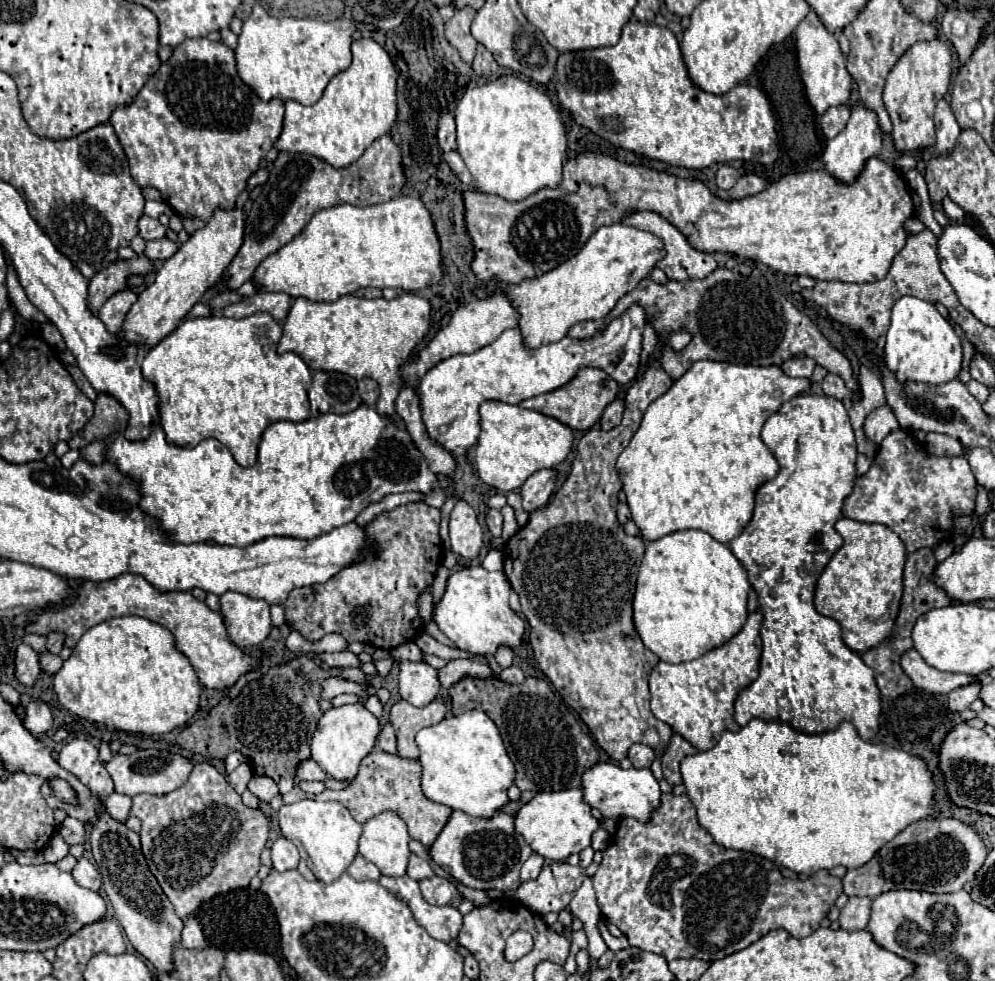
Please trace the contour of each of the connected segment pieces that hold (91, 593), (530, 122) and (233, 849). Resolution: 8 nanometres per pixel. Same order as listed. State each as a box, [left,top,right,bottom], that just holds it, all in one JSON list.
[[25,574,261,690],[454,76,567,202],[131,762,269,920]]

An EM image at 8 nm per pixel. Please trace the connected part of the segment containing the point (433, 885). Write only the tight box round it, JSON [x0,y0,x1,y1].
[419,876,445,906]

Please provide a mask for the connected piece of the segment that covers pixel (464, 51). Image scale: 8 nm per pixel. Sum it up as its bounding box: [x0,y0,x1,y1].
[445,8,477,64]

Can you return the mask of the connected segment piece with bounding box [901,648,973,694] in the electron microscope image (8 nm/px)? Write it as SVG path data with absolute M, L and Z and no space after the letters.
M913 648L901 656L901 668L917 688L931 694L949 694L951 690L973 682L973 678L967 674L941 672L929 666Z

